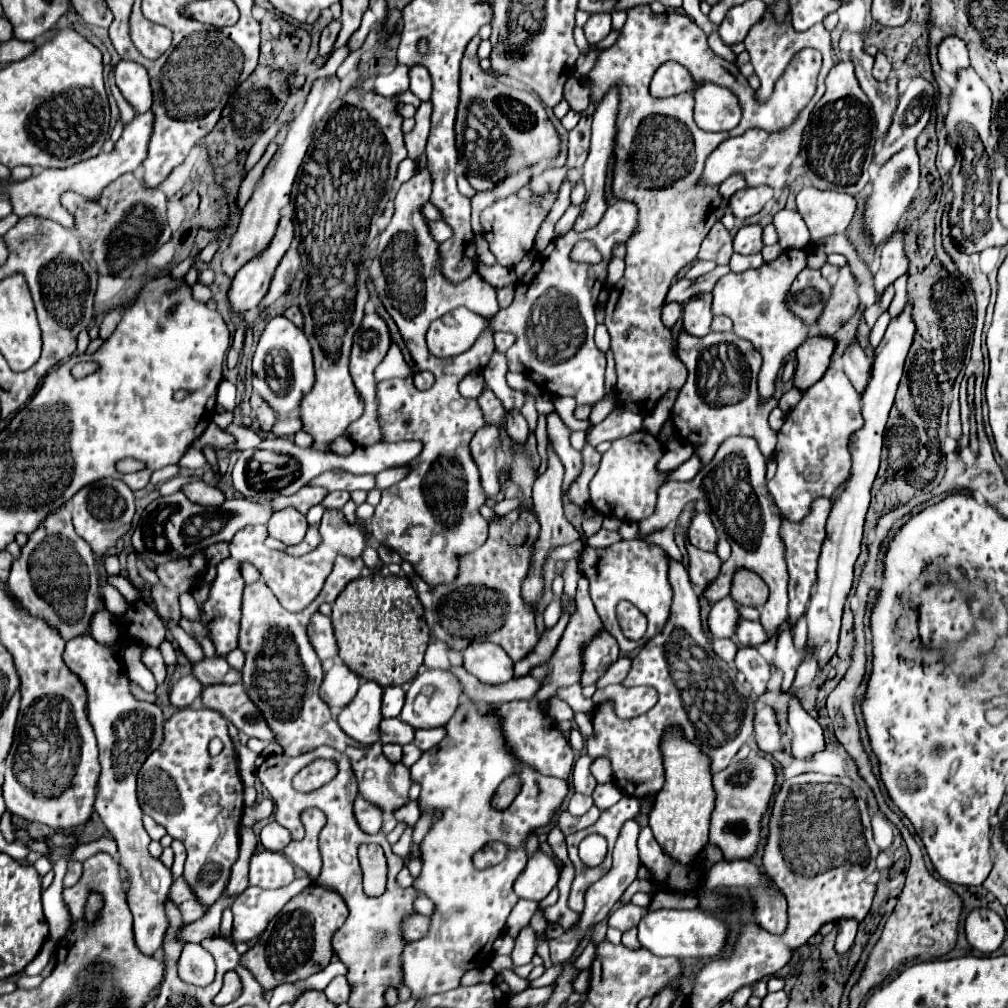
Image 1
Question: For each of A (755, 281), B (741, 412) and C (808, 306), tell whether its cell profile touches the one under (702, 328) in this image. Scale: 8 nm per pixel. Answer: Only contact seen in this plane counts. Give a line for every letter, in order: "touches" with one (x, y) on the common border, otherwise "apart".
A: touches (711, 303)
B: touches (693, 335)
C: apart

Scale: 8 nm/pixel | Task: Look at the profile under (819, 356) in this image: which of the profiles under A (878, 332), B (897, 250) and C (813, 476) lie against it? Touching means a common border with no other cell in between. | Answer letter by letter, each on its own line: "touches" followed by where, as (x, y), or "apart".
A: apart
B: apart
C: touches (817, 380)

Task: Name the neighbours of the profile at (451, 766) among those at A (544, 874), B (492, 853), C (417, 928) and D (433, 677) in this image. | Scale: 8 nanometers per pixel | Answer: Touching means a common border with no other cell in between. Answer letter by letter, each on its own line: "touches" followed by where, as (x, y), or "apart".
A: touches (517, 877)
B: touches (484, 846)
C: touches (424, 934)
D: touches (455, 711)

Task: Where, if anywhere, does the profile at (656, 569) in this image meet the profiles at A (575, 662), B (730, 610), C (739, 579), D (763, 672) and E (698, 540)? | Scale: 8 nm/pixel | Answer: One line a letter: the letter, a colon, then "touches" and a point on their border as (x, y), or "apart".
A: touches (594, 606)
B: apart
C: apart
D: apart
E: apart

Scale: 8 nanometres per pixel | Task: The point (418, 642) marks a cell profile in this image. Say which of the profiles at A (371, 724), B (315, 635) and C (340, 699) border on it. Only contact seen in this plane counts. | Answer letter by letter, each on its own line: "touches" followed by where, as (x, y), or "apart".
A: touches (374, 681)
B: touches (335, 637)
C: touches (351, 669)

